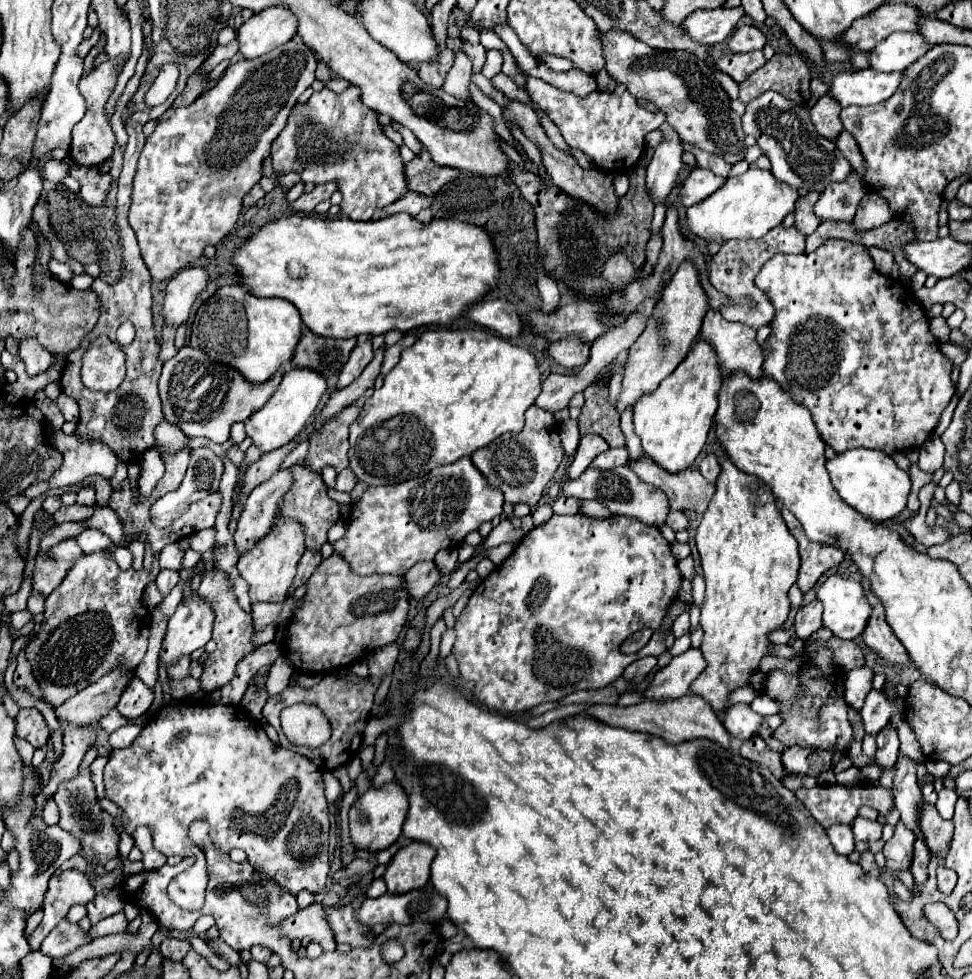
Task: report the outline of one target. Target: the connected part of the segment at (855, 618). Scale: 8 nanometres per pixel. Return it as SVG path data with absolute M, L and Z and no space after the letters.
M830 575L818 587L816 599L824 605L822 625L836 637L856 639L862 635L872 609L864 599L858 581L842 575Z

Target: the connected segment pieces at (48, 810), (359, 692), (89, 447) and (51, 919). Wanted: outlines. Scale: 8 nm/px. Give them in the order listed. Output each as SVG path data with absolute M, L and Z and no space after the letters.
M48 799L48 801L44 803L42 817L44 817L44 821L46 821L48 825L56 825L56 823L58 823L58 807L56 807L54 799Z
M326 675L326 679L322 679L318 685L310 687L310 689L302 689L298 685L286 687L282 693L278 693L276 697L270 697L266 701L262 715L280 733L280 745L292 749L292 743L284 737L282 727L280 727L280 711L294 703L310 703L310 705L320 707L320 711L328 717L328 721L332 725L332 737L322 747L316 747L316 749L294 747L292 751L298 751L298 753L306 755L308 759L312 759L320 771L334 771L336 767L346 765L358 753L358 749L362 745L362 735L364 735L364 727L368 721L368 713L374 705L374 693L376 693L378 685L380 685L380 679L370 679L370 677L362 685L354 685L354 683L342 683L342 681L334 679L334 675Z
M56 429L56 431L52 433L52 447L62 453L62 457L64 457L62 467L52 475L52 479L50 479L48 483L36 483L26 489L22 495L33 499L49 489L54 489L54 487L66 487L66 485L72 485L72 483L80 483L80 481L84 481L84 479L90 477L90 475L100 475L100 477L106 477L106 479L110 479L110 477L114 475L118 457L114 455L112 449L108 449L108 447L106 447L104 443L100 443L100 441L82 439L82 437L78 437L76 433L66 435L66 433L62 433L60 429Z
M76 869L62 871L50 879L50 889L44 899L44 919L28 937L30 951L40 949L42 939L56 927L60 919L64 919L72 905L86 905L96 897L94 887L90 885L88 877Z

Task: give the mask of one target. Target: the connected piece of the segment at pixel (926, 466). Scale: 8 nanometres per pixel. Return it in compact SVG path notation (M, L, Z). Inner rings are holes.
M934 436L919 449L918 467L934 474L943 465L945 447L941 438Z

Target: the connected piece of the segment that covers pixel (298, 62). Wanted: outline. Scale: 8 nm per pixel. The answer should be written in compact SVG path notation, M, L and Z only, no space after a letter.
M294 37L262 57L242 59L230 65L224 77L210 91L200 95L200 99L188 107L170 107L158 119L138 161L128 215L142 249L142 259L154 281L170 279L174 273L194 263L206 245L216 245L234 227L242 209L242 197L260 181L262 163L270 155L272 141L284 129L298 97L312 85L316 63L316 55L300 37Z

